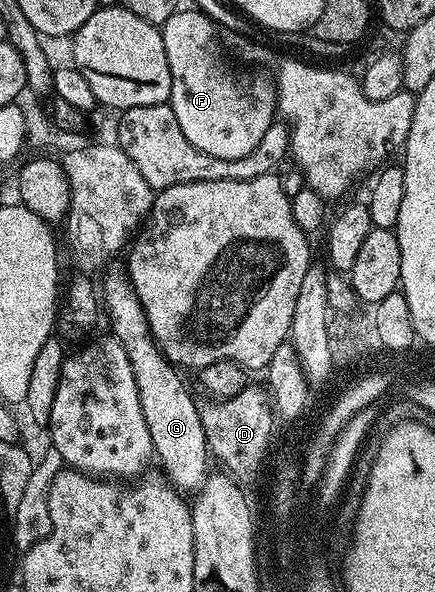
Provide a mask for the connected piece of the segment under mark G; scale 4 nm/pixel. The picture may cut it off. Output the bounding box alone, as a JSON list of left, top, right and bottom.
[101,265,209,492]

